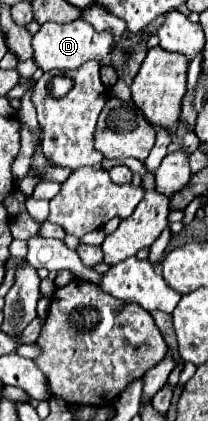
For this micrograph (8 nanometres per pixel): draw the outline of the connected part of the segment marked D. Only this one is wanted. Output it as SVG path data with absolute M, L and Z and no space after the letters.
M77 19L73 23L45 23L33 35L33 59L35 59L37 67L41 67L43 71L51 71L51 69L67 71L67 69L77 69L91 59L105 63L111 53L111 45L113 45L111 31L97 33L83 19Z

